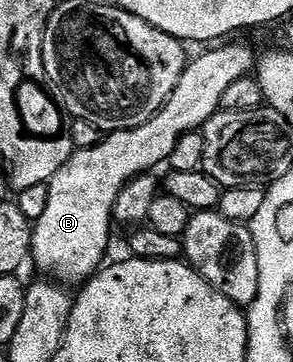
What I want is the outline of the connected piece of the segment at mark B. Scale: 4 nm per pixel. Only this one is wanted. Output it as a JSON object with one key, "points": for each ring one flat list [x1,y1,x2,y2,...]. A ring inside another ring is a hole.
{"points":[[221,43,216,47,209,47,206,53,201,53,197,58,190,60,183,75,179,79,179,83,175,83,175,91,165,100,165,106,155,114,147,123,143,123,134,129,118,129,116,133,110,133,102,136,101,142,97,146,87,147,86,149,78,149,69,156,67,163,63,163,63,167,59,167,59,171,55,174,50,181,47,182,49,187,49,194,47,195,47,211,43,211,43,215,39,215,39,219,33,227,33,247,31,250,32,264,37,264,42,269,42,274,50,275,54,280,60,281,67,287,74,287,73,285,80,286,82,283,89,280,94,273,102,268,103,262,106,260,105,252,109,249,109,232,115,229,115,222,113,220,113,208,115,207,115,199,119,199,119,191,123,191,123,187,131,179,140,176,142,173,148,173,156,170,156,165,164,166,168,162,171,151,175,151,175,143,179,143,179,139,183,139,183,135,188,133,198,132,214,115,221,109,221,100,227,87,231,87,231,83,235,83,235,79,243,79,250,76,255,69,255,53,248,49,245,45,225,45,229,43]]}

